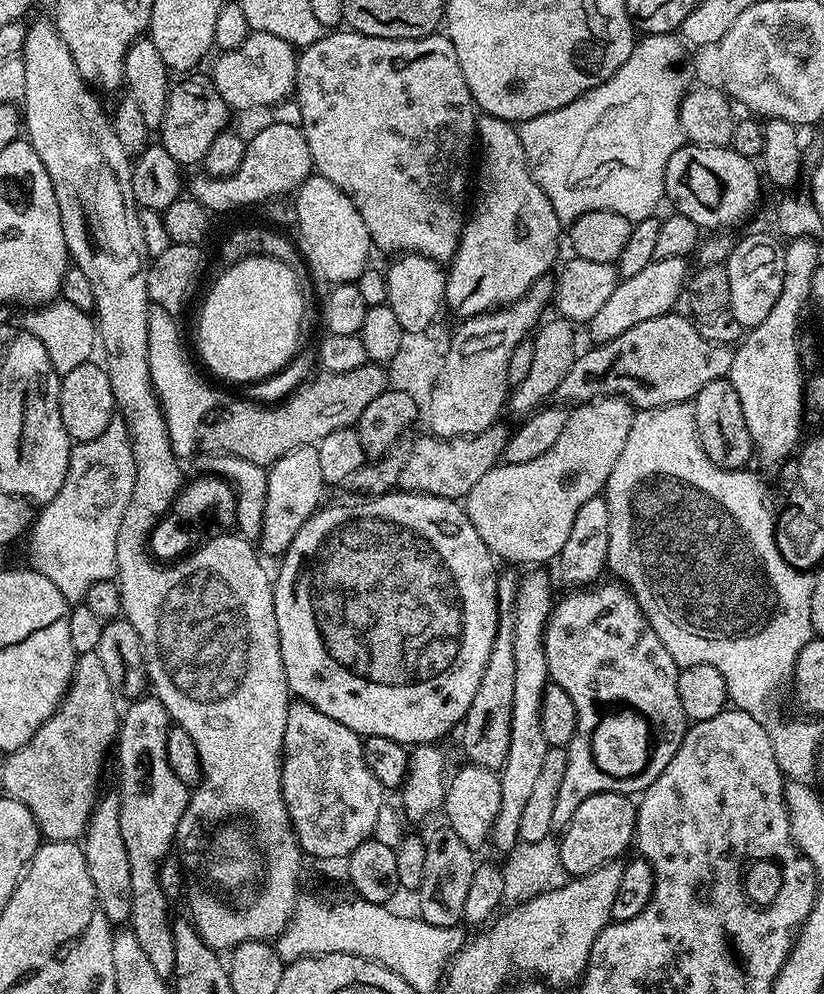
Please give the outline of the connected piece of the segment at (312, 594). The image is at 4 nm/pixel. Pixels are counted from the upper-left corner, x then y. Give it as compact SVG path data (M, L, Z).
M393 490L381 496L361 499L361 504L336 504L333 508L321 507L294 534L294 542L284 551L280 573L275 573L274 618L278 622L278 638L282 650L282 666L286 674L289 693L296 700L304 700L310 706L322 710L326 718L342 722L359 736L394 738L405 746L434 744L452 727L459 725L474 702L478 682L490 662L490 646L494 646L494 634L500 625L500 611L496 597L497 561L486 542L478 538L478 530L470 522L467 511L457 501L441 496L427 496L421 492Z

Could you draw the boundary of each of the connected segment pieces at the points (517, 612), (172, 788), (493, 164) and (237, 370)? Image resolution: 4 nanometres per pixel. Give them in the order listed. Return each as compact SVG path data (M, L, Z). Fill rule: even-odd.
M536 566L525 571L528 572L525 576L519 577L516 586L516 607L512 610L514 614L514 706L510 718L510 750L506 750L506 762L498 770L500 785L502 786L502 806L498 810L498 818L494 818L490 837L491 847L496 847L500 854L509 853L520 840L518 825L520 825L522 819L522 810L536 785L537 775L544 759L546 759L546 750L549 748L546 736L542 734L542 698L544 697L544 689L550 683L548 667L546 666L544 631L552 613L554 595L552 596L552 580L544 571L543 567Z
M154 694L137 696L131 701L128 709L123 709L120 717L118 733L118 749L114 756L120 759L120 825L122 826L122 842L126 842L126 859L130 861L130 918L127 923L132 929L134 938L138 938L138 946L146 953L146 958L154 965L156 975L161 978L171 977L174 973L174 936L170 915L168 916L169 897L162 890L158 869L161 860L165 859L174 848L178 822L182 822L182 814L188 805L189 785L181 782L170 770L170 762L166 762L166 738L170 727L170 717L166 706Z
M481 115L476 121L476 134L478 164L480 160L480 177L477 180L475 177L474 180L476 205L473 208L471 205L467 213L460 245L456 247L456 255L446 268L448 281L444 303L447 311L460 316L461 321L521 300L532 289L536 280L545 279L549 275L548 271L560 252L560 244L562 248L562 222L558 214L554 214L550 198L542 194L542 186L538 186L538 182L534 182L530 174L517 125L510 120Z
M247 256L244 260L229 263L227 267L228 269L213 282L212 289L209 290L208 297L205 298L204 305L200 308L200 325L196 328L196 348L200 351L205 366L214 375L221 376L224 380L233 380L236 384L248 384L251 380L264 380L267 376L282 371L291 362L292 355L295 354L296 347L300 344L300 323L304 320L304 296L300 293L302 281L294 276L294 271L290 270L290 266L265 256Z

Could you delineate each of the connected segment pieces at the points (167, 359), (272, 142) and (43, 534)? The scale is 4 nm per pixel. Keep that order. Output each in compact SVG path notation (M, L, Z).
M153 307L149 311L148 358L152 387L155 388L156 396L160 399L160 405L164 411L172 448L177 457L184 458L188 455L191 457L197 451L195 448L196 444L198 448L201 443L202 429L209 417L213 415L217 404L211 386L192 369L192 364L184 353L184 344L180 341L180 328L176 325L176 320L177 317L173 313L161 308Z
M295 123L268 124L257 130L248 140L248 149L242 158L242 166L229 176L199 174L192 180L191 199L207 208L209 213L228 212L243 204L263 205L269 200L287 197L306 183L314 169L310 158L310 146L306 146L303 131Z
M113 418L106 430L88 443L73 443L66 482L54 498L39 509L27 533L28 560L69 602L83 601L94 582L111 580L116 574L118 526L126 514L126 502L134 494L136 463L123 420Z

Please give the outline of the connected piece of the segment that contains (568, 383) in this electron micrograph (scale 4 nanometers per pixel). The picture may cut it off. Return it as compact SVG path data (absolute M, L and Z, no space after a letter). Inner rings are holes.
M671 311L665 316L638 322L638 326L630 326L626 334L589 347L589 352L581 351L566 378L558 385L555 399L561 405L575 406L604 396L623 396L636 410L695 400L702 386L727 377L733 349L702 338L687 315L676 315Z

